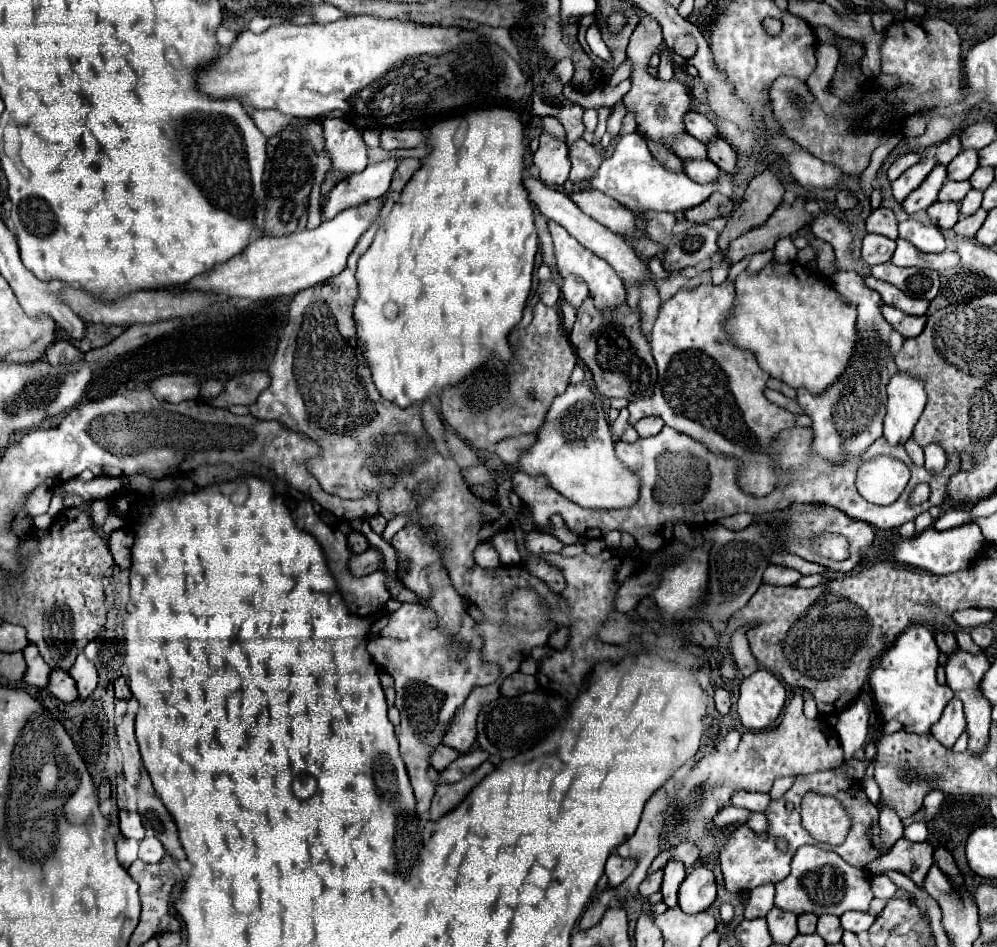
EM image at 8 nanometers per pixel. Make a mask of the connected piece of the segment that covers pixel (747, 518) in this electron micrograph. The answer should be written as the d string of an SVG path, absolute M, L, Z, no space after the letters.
M735 514L735 516L721 518L717 524L719 524L719 526L725 526L725 528L729 528L729 530L743 530L743 528L747 528L751 522L753 522L753 516L751 516L751 514Z

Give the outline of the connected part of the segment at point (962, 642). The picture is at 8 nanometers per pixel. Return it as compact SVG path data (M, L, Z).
M955 630L955 638L957 638L957 644L961 646L961 649L967 650L967 652L981 652L971 639L970 633L964 630Z

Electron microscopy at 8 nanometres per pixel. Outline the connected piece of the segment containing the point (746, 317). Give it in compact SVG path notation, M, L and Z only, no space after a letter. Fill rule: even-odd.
M771 260L763 270L755 274L749 274L747 270L741 272L735 280L735 286L735 304L723 328L737 348L753 352L759 366L767 374L787 382L793 388L805 386L809 392L823 392L829 380L837 380L855 348L855 308L843 304L839 294L825 280L807 274L797 262L781 264Z

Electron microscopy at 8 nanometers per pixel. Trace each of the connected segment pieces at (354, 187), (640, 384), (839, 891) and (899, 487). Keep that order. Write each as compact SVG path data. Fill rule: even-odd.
M385 160L377 164L369 164L363 172L351 174L347 180L339 182L329 194L327 202L321 208L321 218L331 220L345 208L361 206L369 200L385 196L389 190L393 172L397 168L397 160Z
M589 296L577 310L577 320L569 338L577 356L593 372L593 380L601 396L641 400L653 394L657 366L649 342L641 332L639 308L631 308L627 302L619 302L609 310L599 310Z
M801 846L791 860L791 874L775 884L775 906L797 916L805 912L813 912L817 916L841 916L847 910L867 912L871 900L873 892L869 874L863 868L847 864L833 850L821 850L817 846Z
M875 456L857 468L855 486L873 504L893 504L909 482L909 466L891 456Z

